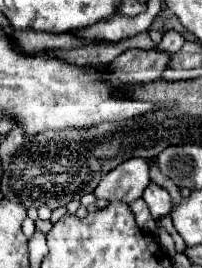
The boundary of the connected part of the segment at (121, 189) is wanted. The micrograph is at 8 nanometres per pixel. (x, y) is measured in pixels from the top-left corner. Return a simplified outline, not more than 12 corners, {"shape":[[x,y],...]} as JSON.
{"shape":[[131,158],[95,188],[97,198],[133,202],[149,186],[149,164]]}

